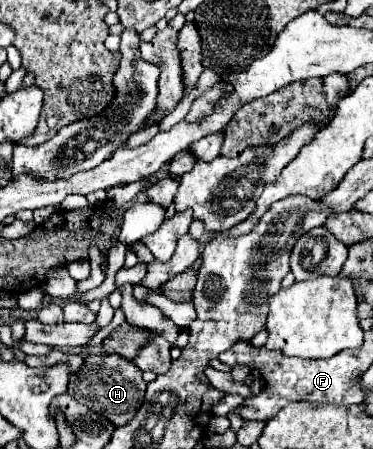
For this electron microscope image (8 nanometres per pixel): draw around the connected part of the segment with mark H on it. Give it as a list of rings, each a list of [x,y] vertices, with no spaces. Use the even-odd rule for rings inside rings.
[[[92,352],[84,356],[82,368],[70,376],[68,392],[78,402],[90,406],[90,410],[106,416],[114,426],[124,426],[128,420],[134,418],[138,408],[142,406],[146,382],[142,380],[142,370],[138,370],[134,362],[122,358],[120,354]]]

